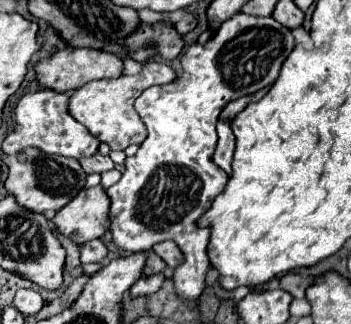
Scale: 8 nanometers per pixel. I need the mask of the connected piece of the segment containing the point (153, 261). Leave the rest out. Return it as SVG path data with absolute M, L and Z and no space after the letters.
M149 252L147 262L145 262L145 268L143 268L143 274L145 274L145 276L151 276L151 274L161 272L161 270L165 270L165 268L167 268L167 266L163 264L163 260L159 260L159 256L155 256L155 252Z

